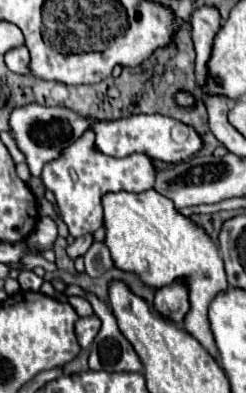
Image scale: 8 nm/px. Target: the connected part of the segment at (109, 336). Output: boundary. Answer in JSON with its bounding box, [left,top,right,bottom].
[64,285,142,373]

